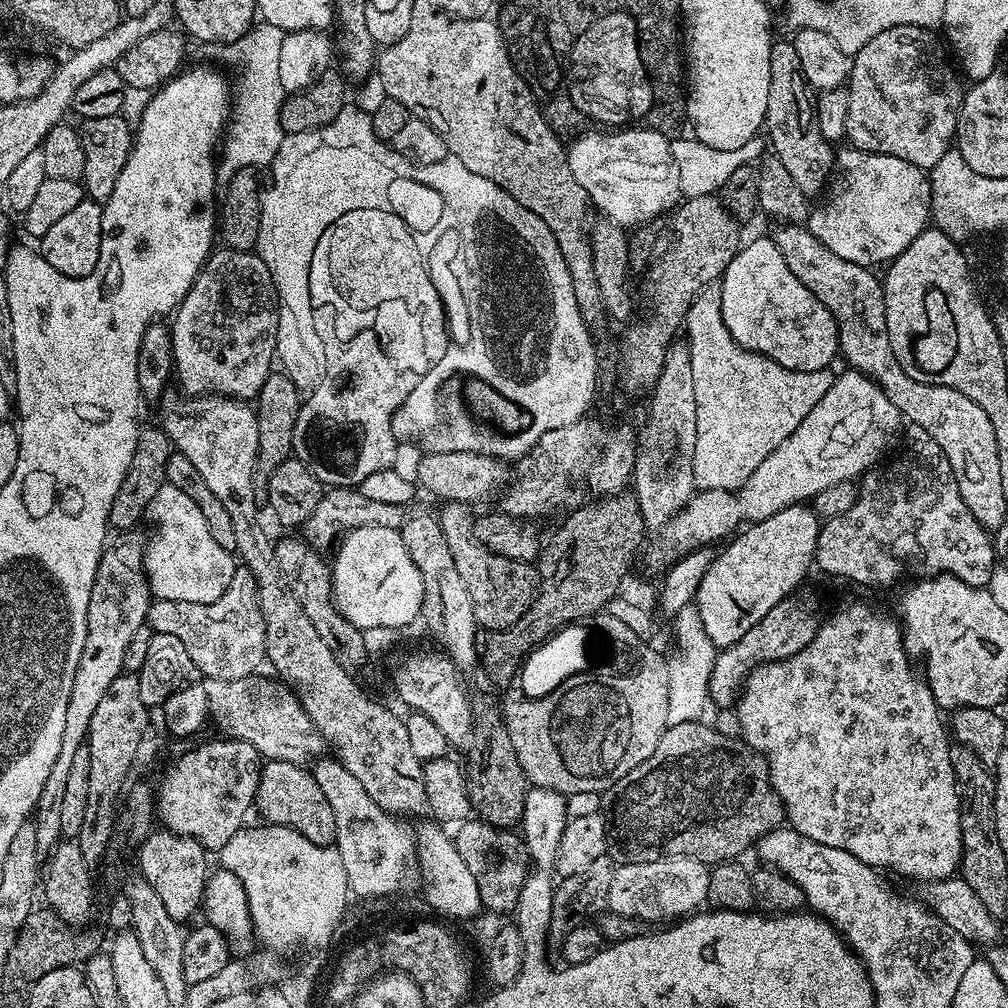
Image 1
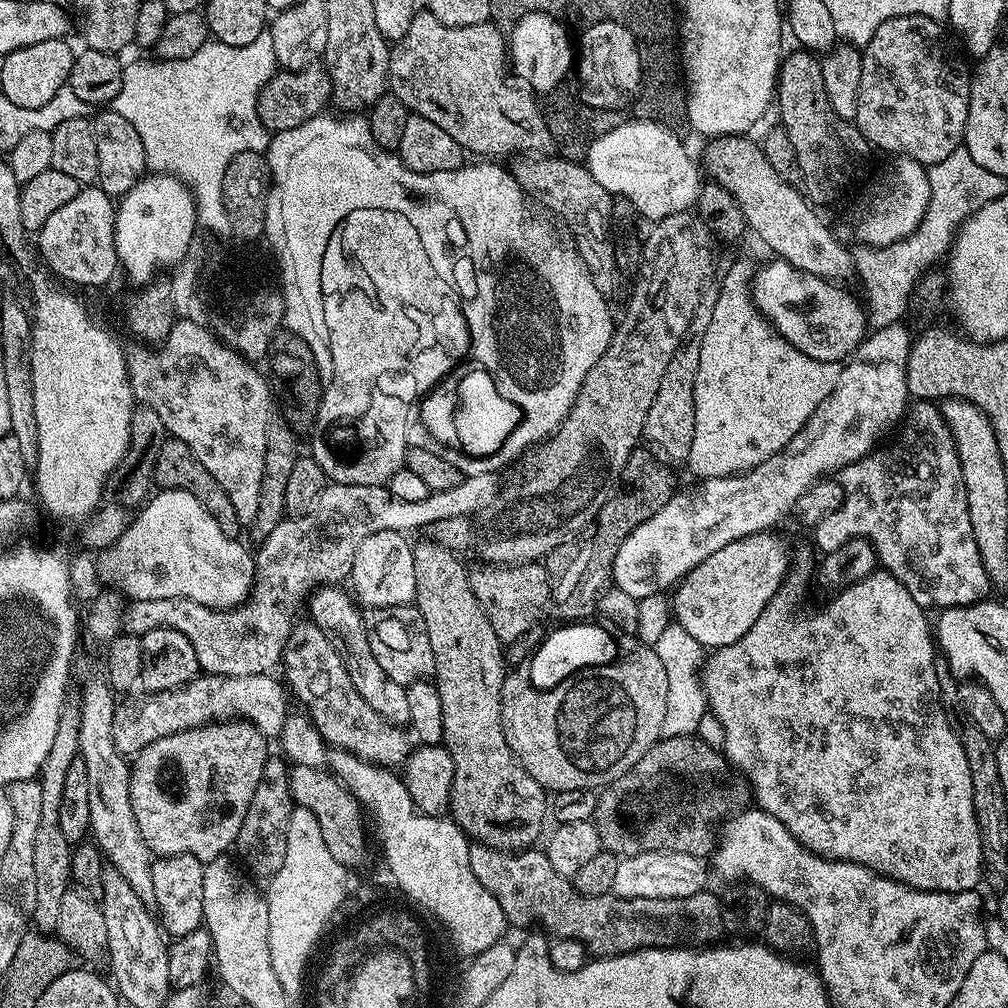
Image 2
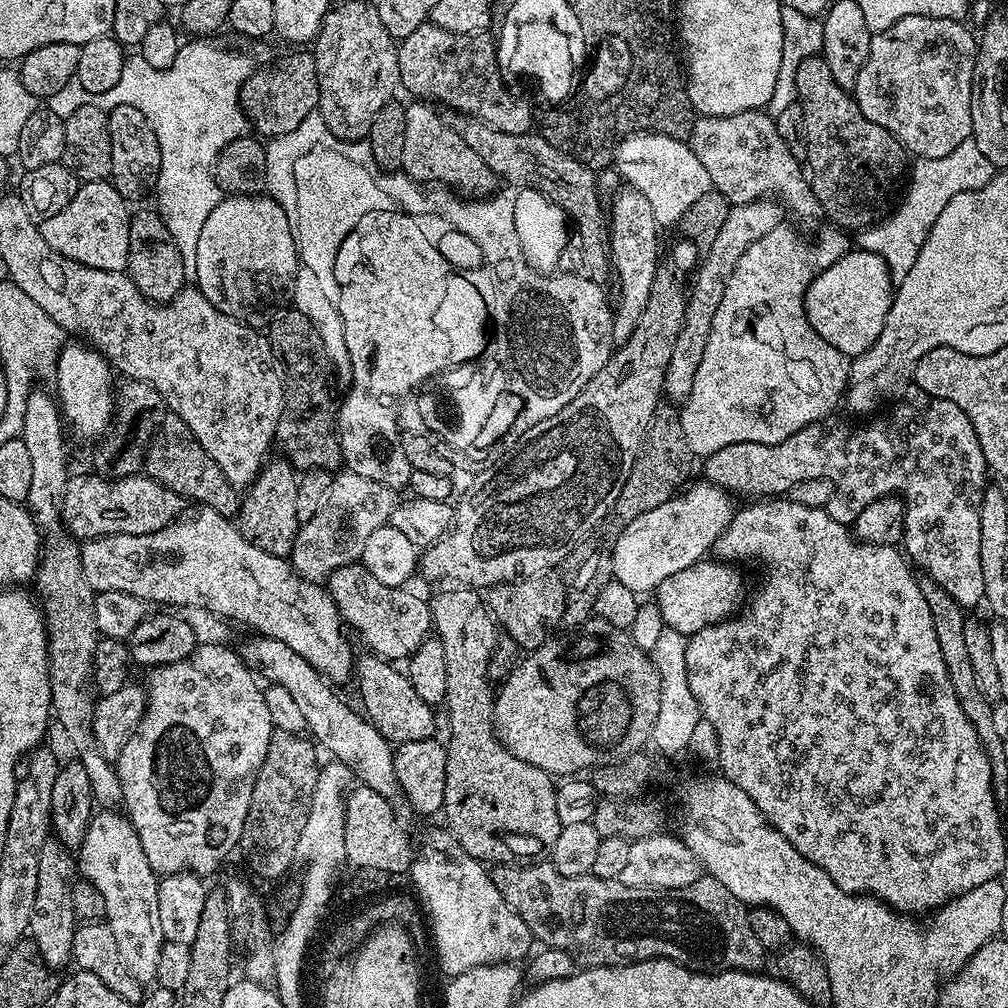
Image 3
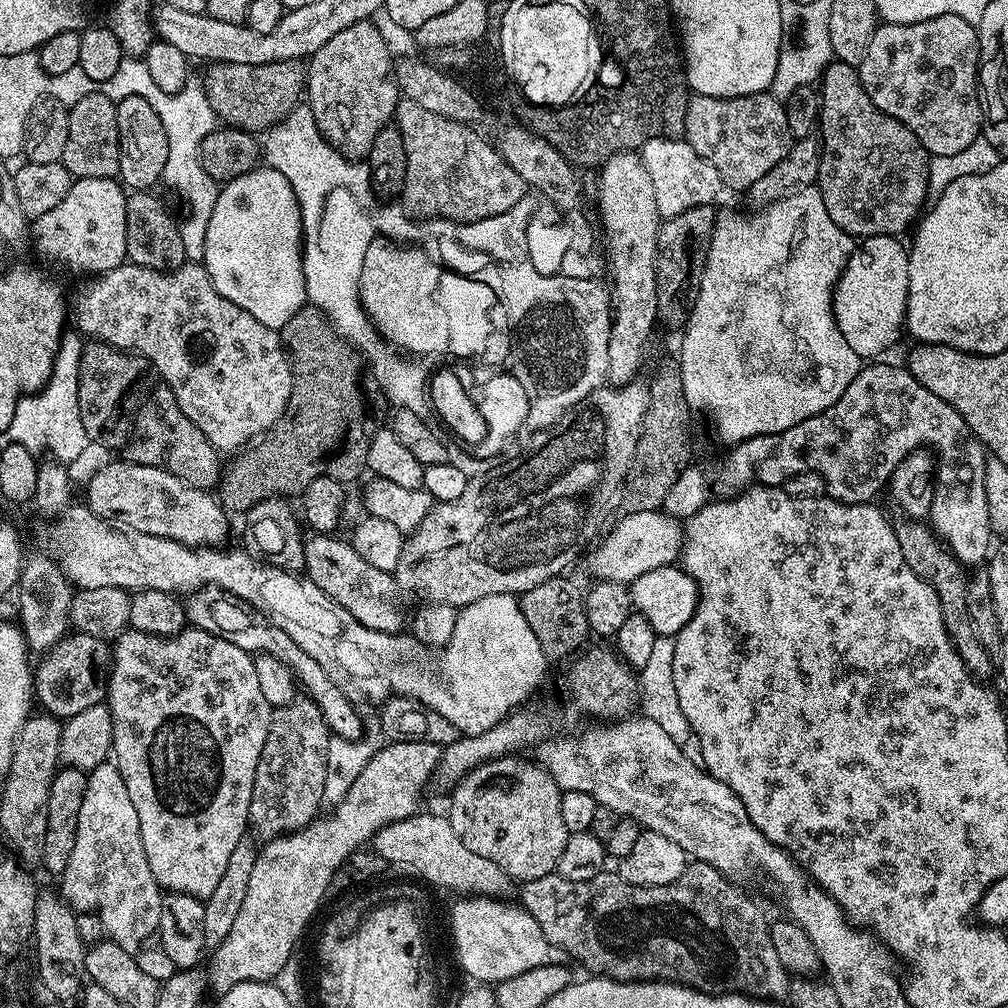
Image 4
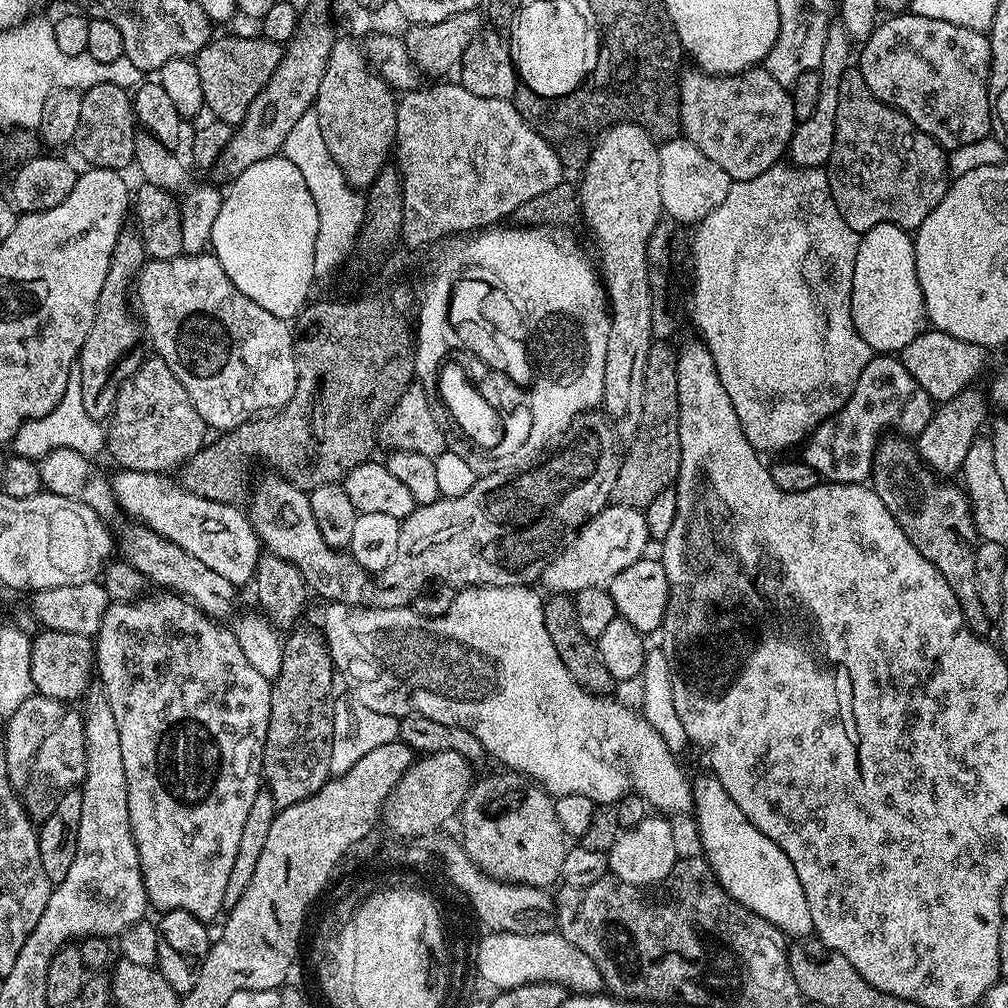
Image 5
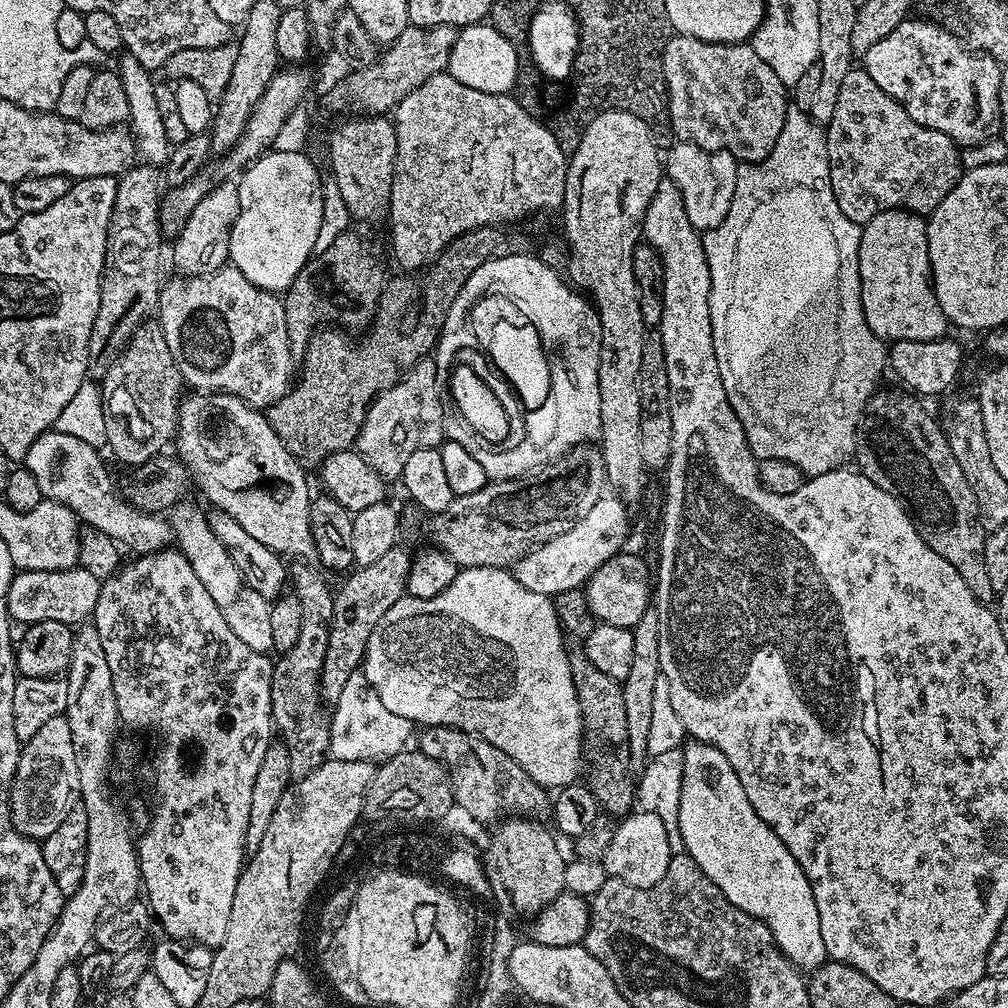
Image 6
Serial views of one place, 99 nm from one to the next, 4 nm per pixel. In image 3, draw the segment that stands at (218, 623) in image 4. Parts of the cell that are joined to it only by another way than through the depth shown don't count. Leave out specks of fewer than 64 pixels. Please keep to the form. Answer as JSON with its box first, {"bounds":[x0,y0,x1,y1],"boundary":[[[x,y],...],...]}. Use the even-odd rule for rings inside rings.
{"bounds":[238,634,400,798],"boundary":[[[259,634],[251,637],[238,648],[240,658],[247,668],[259,674],[268,684],[282,686],[294,698],[294,702],[302,709],[302,714],[308,723],[307,731],[311,739],[321,749],[329,752],[329,757],[335,758],[352,769],[355,779],[363,787],[372,788],[385,798],[392,798],[400,792],[400,784],[394,774],[392,754],[393,745],[386,737],[368,721],[359,711],[356,712],[339,696],[337,689],[325,677],[321,676],[302,654],[294,654],[286,642],[274,640],[270,636]],[[261,672],[261,673],[260,673]],[[264,676],[265,677],[264,677]],[[336,691],[336,692],[335,692]],[[312,732],[312,733],[311,733]]]}

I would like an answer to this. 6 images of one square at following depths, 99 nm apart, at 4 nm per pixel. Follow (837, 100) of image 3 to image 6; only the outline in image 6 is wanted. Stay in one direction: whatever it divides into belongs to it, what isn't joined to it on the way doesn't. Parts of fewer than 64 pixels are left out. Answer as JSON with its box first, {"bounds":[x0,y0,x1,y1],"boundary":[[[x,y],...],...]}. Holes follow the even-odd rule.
{"bounds":[826,66,966,226],"boundary":[[[860,66],[851,67],[849,73],[846,74],[846,78],[842,81],[841,90],[838,93],[838,102],[835,103],[833,117],[830,118],[826,125],[826,135],[828,138],[830,186],[834,190],[834,198],[842,210],[842,214],[846,214],[846,218],[850,218],[850,222],[861,226],[867,224],[870,218],[874,218],[874,214],[885,212],[891,208],[902,208],[905,212],[914,212],[917,214],[931,214],[938,206],[938,202],[942,202],[942,198],[946,198],[946,194],[950,194],[950,190],[954,190],[954,186],[960,181],[961,176],[966,171],[961,163],[961,149],[950,137],[942,134],[942,130],[930,130],[918,122],[914,122],[914,118],[910,118],[910,114],[906,114],[903,106],[898,102],[894,102],[894,98],[890,98],[890,94],[886,94],[886,90],[882,90],[882,86],[878,86],[878,82],[874,82],[874,78],[870,78],[870,74]]]}

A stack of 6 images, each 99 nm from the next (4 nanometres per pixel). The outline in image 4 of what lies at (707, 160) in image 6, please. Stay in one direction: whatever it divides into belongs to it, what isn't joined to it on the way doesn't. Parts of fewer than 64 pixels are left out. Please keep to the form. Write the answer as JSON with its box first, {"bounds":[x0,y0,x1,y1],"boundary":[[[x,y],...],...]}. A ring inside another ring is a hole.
{"bounds":[638,138,722,217],"boundary":[[[683,138],[648,140],[639,149],[638,154],[644,159],[646,168],[650,170],[650,182],[654,182],[654,198],[658,202],[661,217],[682,214],[694,206],[712,204],[720,188],[722,189],[718,170],[714,170],[714,166],[710,166],[710,162],[699,156]]]}

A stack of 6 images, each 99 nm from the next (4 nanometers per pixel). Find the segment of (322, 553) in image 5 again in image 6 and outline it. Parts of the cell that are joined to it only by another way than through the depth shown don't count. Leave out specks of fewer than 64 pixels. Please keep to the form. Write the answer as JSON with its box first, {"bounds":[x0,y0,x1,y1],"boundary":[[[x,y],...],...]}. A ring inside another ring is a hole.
{"bounds":[174,392,316,562],"boundary":[[[196,392],[189,400],[188,397],[181,399],[180,427],[174,448],[177,448],[175,451],[179,460],[188,467],[188,475],[195,487],[196,484],[200,487],[201,494],[213,504],[211,507],[215,511],[230,514],[230,518],[234,518],[234,522],[250,534],[250,538],[262,542],[262,546],[270,546],[270,550],[279,552],[281,557],[305,562],[315,557],[316,547],[310,534],[313,497],[308,496],[305,469],[261,409],[252,407],[229,392]]]}

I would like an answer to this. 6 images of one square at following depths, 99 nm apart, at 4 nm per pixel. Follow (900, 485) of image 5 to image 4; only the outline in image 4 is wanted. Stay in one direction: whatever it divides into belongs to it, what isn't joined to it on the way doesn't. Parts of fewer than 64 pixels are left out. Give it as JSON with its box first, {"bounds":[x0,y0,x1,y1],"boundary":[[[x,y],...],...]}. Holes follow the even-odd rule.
{"bounds":[895,518,994,682],"boundary":[[[909,518],[901,519],[901,521],[901,524],[895,525],[895,529],[898,546],[902,546],[902,558],[906,562],[906,566],[910,566],[910,570],[914,570],[914,574],[918,574],[918,578],[922,578],[927,584],[934,586],[940,599],[942,622],[946,622],[946,634],[950,634],[950,642],[954,646],[958,658],[962,658],[962,662],[971,676],[981,682],[987,681],[989,679],[987,676],[991,672],[993,675],[994,672],[994,658],[979,641],[974,623],[971,622],[969,607],[966,606],[966,590],[970,576],[965,565],[945,549],[927,523]]]}

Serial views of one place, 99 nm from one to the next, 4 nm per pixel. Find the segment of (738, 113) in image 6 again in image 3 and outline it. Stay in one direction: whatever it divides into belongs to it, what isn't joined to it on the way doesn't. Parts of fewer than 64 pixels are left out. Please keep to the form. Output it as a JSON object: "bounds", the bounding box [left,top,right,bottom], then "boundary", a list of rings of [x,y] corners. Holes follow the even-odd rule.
{"bounds":[690,111,820,216],"boundary":[[[767,111],[729,116],[697,115],[692,121],[690,147],[698,162],[702,162],[712,188],[720,192],[729,205],[753,204],[767,196],[776,198],[776,195],[780,195],[779,199],[785,205],[788,203],[808,216],[820,212],[820,204],[802,171],[801,161],[794,158],[788,144],[778,134],[775,119]]]}

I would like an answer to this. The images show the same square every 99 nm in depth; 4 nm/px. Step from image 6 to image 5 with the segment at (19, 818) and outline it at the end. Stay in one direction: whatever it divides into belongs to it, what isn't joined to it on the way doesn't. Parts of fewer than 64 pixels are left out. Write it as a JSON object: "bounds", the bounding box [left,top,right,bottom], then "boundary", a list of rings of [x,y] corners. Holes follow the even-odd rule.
{"bounds":[22,711,86,822],"boundary":[[[65,711],[62,722],[58,722],[58,730],[42,742],[41,749],[34,758],[28,784],[22,790],[24,809],[33,821],[42,822],[54,814],[58,802],[71,788],[83,781],[86,770],[86,734],[84,733],[84,717],[79,711]]]}

